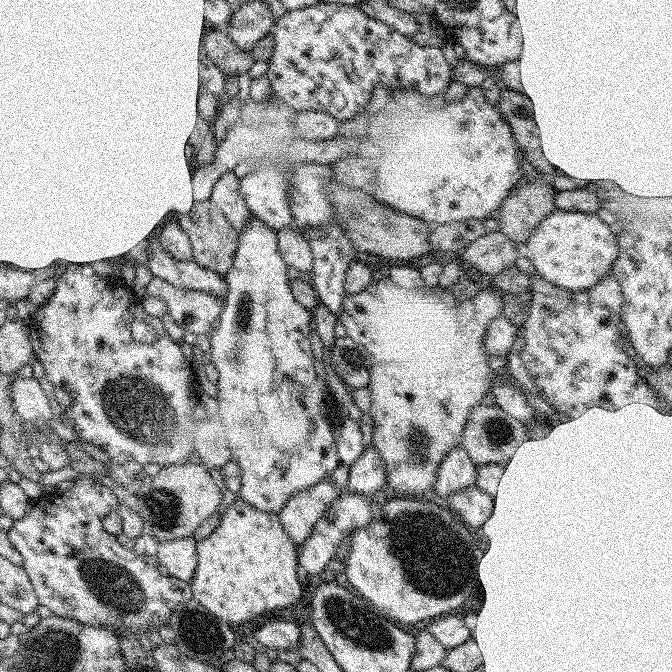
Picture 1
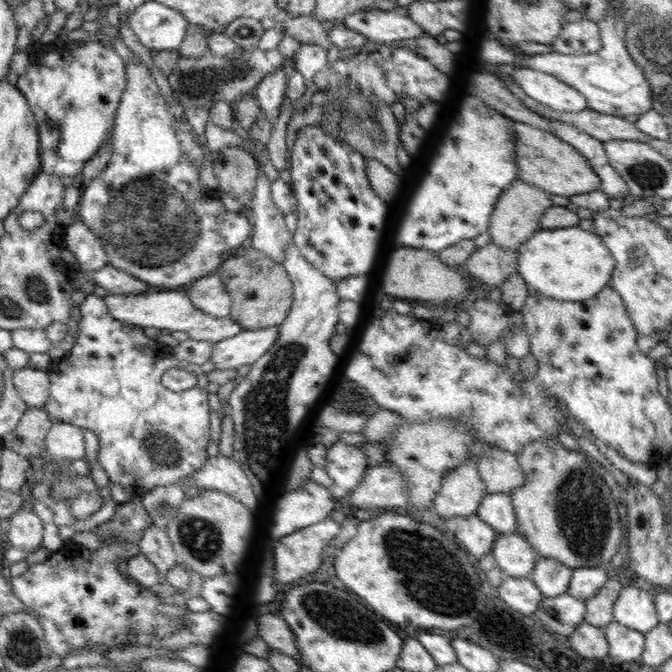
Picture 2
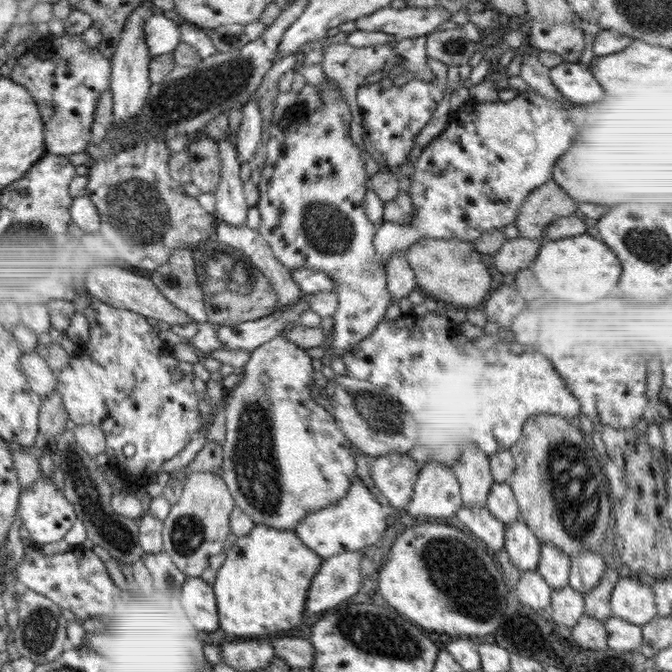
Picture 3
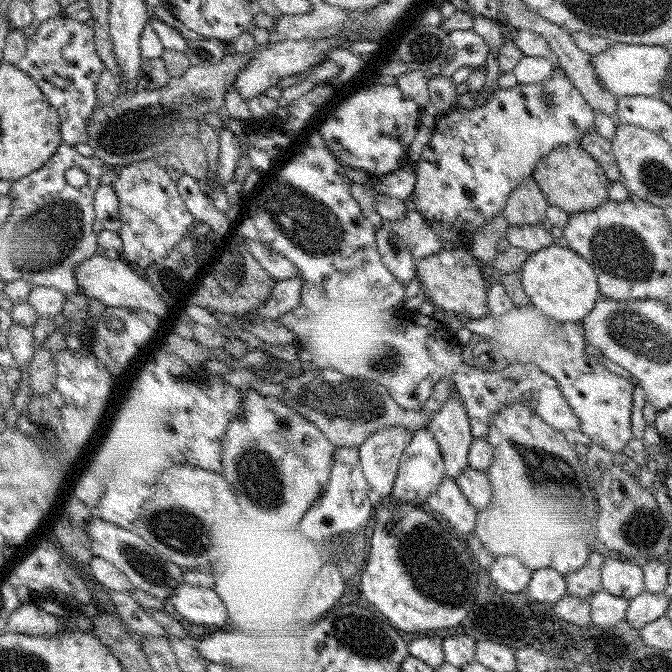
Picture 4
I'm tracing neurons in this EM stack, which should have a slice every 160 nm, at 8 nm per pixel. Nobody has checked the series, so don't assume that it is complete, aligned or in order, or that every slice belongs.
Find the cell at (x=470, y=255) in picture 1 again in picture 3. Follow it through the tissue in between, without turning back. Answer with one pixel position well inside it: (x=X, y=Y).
(x=517, y=253)

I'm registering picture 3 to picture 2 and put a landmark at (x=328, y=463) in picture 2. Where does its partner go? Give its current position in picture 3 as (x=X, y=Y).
(x=371, y=484)

